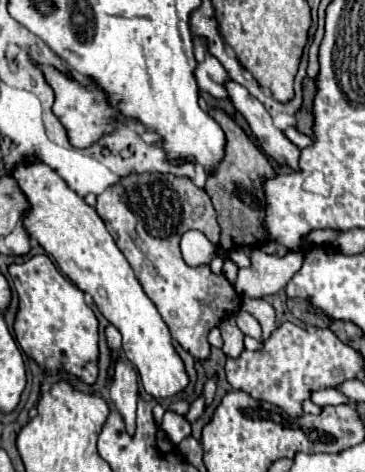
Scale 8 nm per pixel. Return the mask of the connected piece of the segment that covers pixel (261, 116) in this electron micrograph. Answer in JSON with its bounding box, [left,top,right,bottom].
[226,81,300,171]

